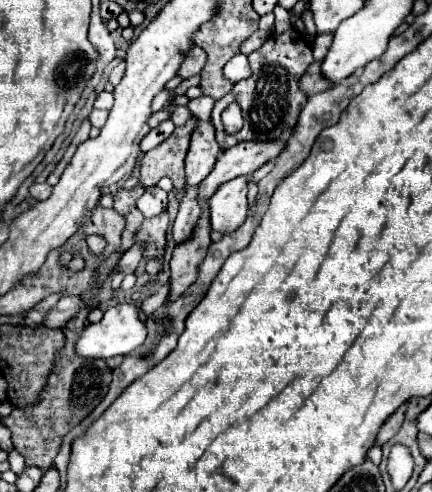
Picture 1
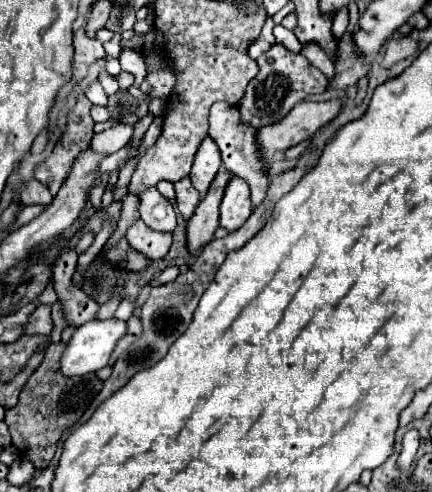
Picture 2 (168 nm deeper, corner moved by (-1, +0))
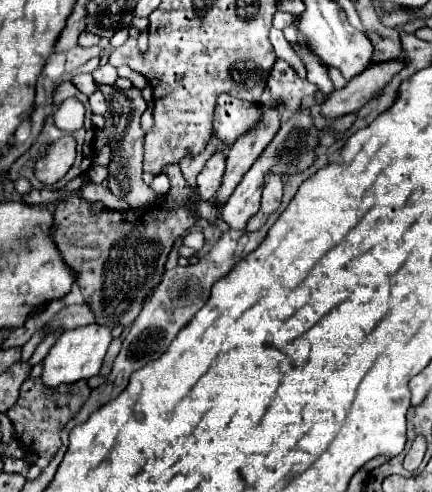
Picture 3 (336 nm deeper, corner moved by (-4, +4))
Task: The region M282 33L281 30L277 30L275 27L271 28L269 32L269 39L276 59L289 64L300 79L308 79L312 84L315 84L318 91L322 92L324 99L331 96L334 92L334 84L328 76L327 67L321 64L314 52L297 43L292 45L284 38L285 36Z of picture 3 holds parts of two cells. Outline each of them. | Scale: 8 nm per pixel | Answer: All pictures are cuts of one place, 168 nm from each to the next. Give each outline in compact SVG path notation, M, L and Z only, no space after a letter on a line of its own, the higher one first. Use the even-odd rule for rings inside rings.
M275 27L271 28L269 32L269 39L276 59L289 64L300 79L307 79L307 70L302 58L300 58L295 47L284 38L285 36L282 33L281 30L277 30Z
M293 44L300 58L302 58L307 70L307 79L317 86L318 91L322 92L322 96L328 98L334 92L334 84L330 79L327 67L321 64L314 52L309 51L307 47Z

